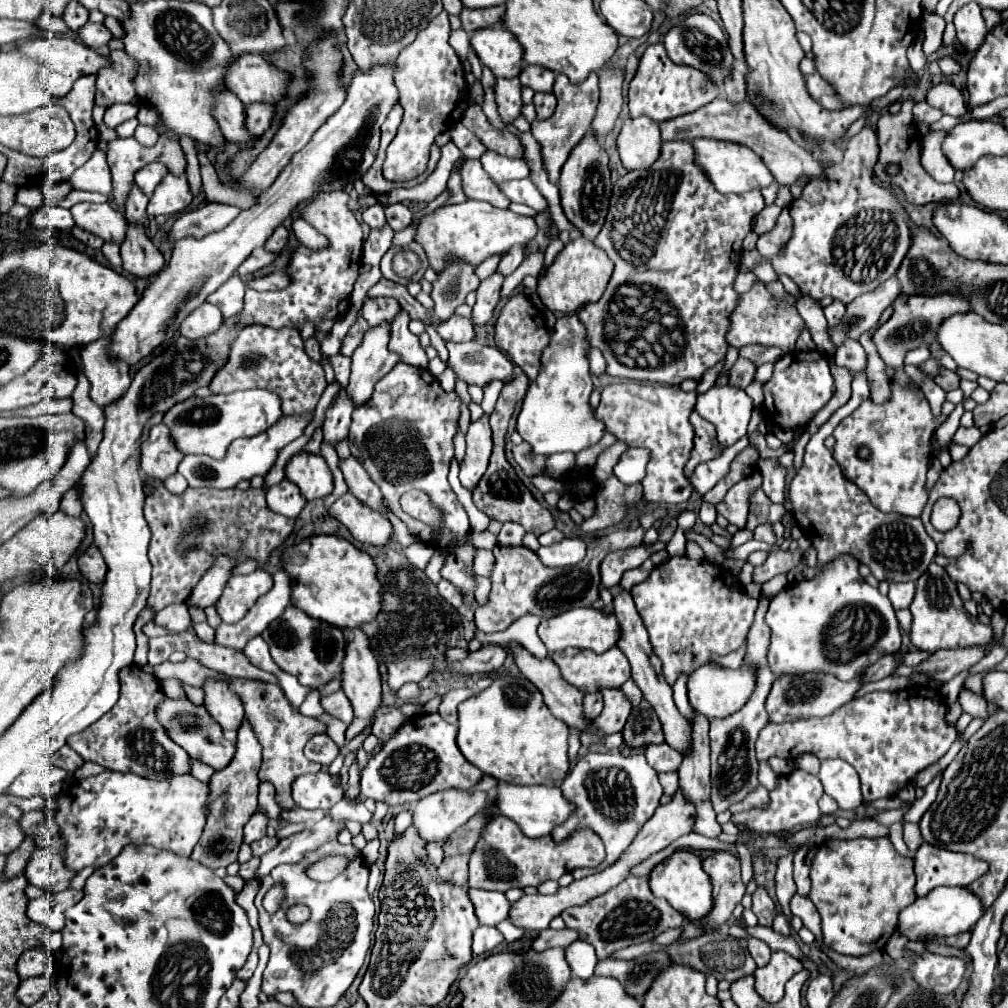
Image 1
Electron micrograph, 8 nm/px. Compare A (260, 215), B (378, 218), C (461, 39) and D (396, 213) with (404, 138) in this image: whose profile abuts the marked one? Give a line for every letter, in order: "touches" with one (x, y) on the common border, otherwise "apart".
A: touches (394, 83)
B: apart
C: touches (453, 47)
D: apart

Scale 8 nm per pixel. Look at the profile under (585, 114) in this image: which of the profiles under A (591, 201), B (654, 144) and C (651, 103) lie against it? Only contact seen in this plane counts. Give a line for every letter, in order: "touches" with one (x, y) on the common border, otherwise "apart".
A: touches (568, 156)
B: apart
C: apart

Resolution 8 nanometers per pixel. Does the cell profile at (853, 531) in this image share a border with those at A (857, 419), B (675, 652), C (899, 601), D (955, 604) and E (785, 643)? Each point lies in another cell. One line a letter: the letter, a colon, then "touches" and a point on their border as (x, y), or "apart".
A: touches (865, 493)
B: apart
C: touches (904, 581)
D: touches (926, 571)
E: touches (841, 556)

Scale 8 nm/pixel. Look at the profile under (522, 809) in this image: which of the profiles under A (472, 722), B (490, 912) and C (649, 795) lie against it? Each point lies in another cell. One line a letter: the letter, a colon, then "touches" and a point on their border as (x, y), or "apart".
A: touches (528, 784)
B: apart
C: touches (568, 814)

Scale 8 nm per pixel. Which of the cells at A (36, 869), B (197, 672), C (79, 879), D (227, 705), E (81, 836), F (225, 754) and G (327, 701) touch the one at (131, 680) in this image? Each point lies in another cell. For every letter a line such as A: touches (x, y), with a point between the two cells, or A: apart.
A: apart
B: touches (150, 674)
C: apart
D: apart
E: touches (145, 777)
F: touches (166, 732)
G: apart

